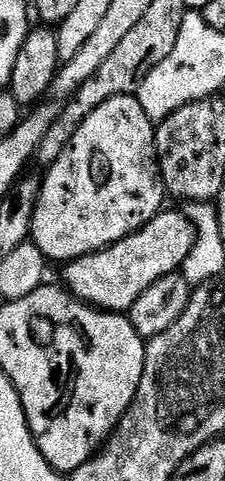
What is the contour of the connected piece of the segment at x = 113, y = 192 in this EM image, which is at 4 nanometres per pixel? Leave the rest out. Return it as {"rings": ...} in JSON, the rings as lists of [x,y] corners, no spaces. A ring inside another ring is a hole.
{"rings":[[[133,95],[107,99],[107,103],[91,111],[79,131],[75,131],[63,155],[59,155],[54,165],[48,166],[46,173],[49,174],[44,174],[39,203],[35,207],[31,240],[50,262],[68,263],[129,237],[162,212],[164,205],[161,204],[167,201],[157,159],[155,123]]]}

